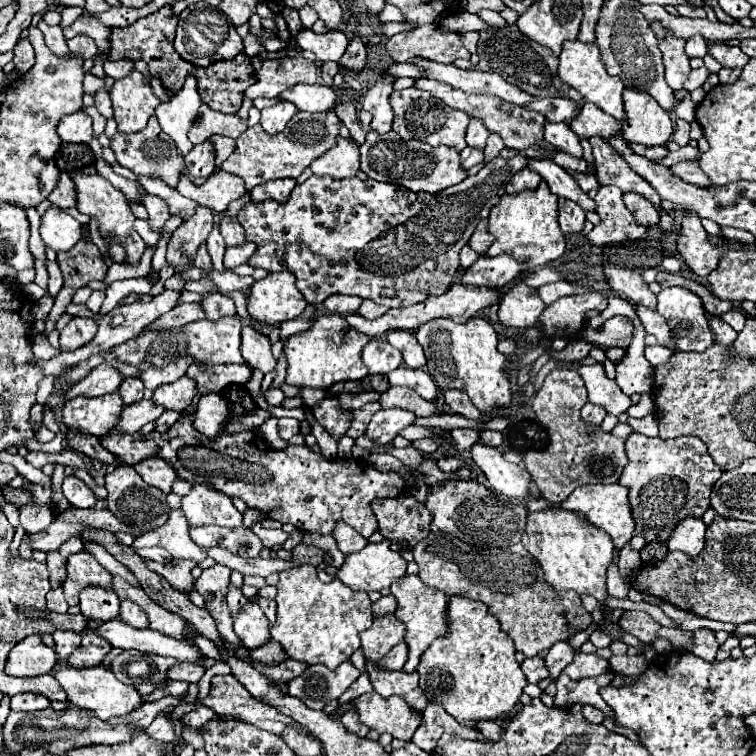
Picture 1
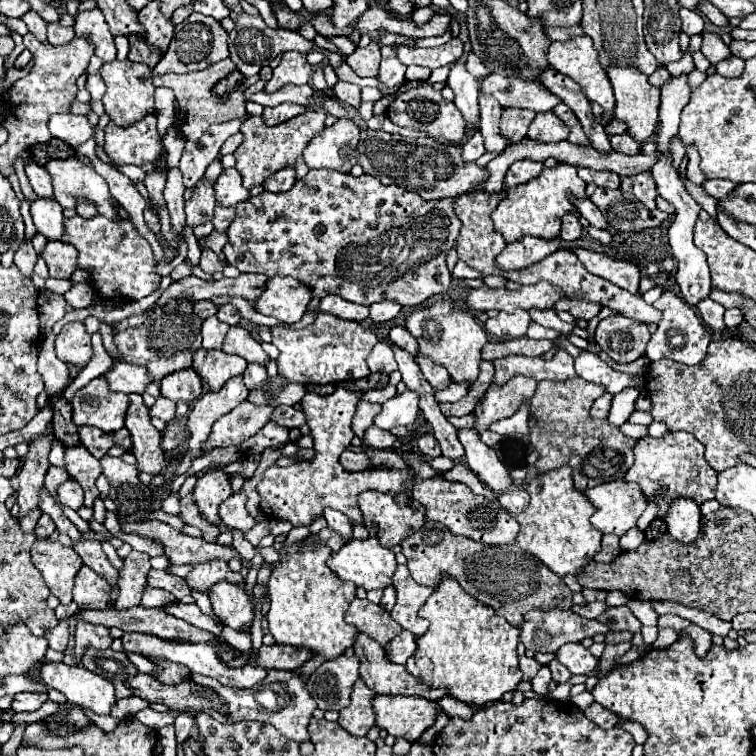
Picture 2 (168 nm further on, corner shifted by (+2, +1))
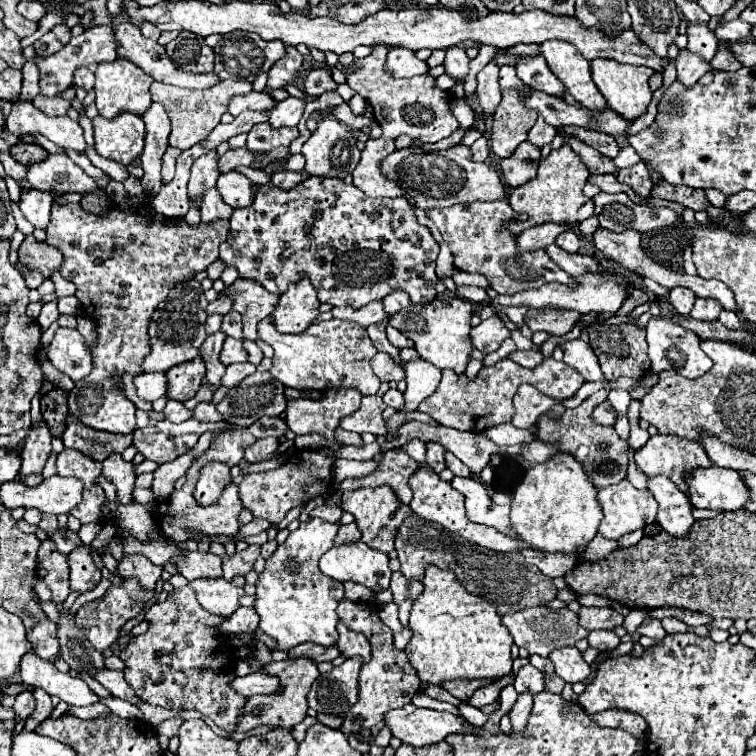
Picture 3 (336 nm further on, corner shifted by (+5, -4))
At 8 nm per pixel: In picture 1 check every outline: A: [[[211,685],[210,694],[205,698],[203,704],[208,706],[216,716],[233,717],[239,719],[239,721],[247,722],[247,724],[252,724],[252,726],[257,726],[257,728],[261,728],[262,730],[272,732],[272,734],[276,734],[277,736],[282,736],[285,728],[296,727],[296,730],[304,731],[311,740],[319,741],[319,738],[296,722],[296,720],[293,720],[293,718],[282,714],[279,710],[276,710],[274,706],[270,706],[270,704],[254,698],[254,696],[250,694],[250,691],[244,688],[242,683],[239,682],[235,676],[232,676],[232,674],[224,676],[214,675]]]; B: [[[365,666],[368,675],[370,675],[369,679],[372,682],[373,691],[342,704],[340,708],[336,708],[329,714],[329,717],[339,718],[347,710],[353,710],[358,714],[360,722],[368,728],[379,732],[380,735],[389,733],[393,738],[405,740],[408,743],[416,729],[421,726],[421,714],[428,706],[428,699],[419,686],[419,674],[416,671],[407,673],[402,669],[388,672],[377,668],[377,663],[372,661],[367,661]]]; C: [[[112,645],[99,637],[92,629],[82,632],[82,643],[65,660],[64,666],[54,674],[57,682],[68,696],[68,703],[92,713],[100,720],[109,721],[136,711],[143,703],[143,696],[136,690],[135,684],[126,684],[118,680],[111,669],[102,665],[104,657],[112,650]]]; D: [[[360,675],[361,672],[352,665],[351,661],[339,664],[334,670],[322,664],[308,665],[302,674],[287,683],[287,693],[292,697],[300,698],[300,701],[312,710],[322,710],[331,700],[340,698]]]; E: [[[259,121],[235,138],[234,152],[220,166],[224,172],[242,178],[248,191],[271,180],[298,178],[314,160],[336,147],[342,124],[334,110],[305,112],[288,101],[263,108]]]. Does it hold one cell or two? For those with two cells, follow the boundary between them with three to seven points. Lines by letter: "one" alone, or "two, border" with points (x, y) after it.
A: one
B: two, border (373, 691), (384, 697), (398, 695), (420, 714)
C: two, border (65, 664), (77, 668), (101, 665)
D: one
E: two, border (298, 110), (283, 128), (274, 134), (268, 133), (259, 122)

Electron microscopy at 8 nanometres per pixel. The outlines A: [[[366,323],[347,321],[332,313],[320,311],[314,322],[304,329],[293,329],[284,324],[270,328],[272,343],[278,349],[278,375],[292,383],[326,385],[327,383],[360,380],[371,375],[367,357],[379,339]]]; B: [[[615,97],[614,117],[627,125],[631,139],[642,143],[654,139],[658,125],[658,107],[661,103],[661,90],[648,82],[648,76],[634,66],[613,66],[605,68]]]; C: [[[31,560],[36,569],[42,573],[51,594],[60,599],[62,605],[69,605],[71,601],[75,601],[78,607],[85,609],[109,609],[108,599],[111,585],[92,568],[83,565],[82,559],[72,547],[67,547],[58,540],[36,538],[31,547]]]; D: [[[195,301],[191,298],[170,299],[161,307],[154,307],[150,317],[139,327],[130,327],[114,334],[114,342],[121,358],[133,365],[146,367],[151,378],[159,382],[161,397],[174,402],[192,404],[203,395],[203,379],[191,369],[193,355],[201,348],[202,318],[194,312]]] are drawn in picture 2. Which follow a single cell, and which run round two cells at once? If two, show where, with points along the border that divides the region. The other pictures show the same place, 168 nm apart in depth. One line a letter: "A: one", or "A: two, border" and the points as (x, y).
A: one
B: one
C: two, border (83, 566), (75, 573), (73, 578), (73, 600)
D: two, border (190, 367), (181, 368), (173, 373), (170, 372), (158, 381)

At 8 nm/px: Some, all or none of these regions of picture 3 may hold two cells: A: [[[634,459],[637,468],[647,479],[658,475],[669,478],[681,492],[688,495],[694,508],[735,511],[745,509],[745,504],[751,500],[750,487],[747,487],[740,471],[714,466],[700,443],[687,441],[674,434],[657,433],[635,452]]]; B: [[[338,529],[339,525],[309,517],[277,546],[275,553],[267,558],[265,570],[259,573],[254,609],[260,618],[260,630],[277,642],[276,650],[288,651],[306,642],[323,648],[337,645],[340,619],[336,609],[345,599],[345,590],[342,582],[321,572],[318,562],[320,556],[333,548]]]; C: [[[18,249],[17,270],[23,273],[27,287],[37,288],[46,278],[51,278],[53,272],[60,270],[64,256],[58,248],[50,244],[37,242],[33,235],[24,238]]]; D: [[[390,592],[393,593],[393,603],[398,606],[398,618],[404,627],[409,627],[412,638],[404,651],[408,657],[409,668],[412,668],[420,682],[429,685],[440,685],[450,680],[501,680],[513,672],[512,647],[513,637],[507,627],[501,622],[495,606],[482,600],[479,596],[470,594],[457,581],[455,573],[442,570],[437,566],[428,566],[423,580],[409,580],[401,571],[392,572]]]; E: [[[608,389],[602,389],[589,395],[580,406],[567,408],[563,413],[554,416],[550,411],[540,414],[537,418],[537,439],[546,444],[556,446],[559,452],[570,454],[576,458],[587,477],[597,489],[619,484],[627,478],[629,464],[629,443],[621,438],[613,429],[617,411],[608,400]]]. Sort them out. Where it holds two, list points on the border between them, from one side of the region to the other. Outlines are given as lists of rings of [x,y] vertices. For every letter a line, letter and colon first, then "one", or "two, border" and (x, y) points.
A: two, border (712, 465), (709, 467), (699, 467), (686, 478), (688, 485), (687, 493)
B: one
C: two, border (19, 263), (37, 270), (44, 278)
D: two, border (422, 581), (422, 591), (412, 602), (408, 626)
E: two, border (607, 400), (604, 399), (592, 411), (591, 417), (599, 424), (612, 427)

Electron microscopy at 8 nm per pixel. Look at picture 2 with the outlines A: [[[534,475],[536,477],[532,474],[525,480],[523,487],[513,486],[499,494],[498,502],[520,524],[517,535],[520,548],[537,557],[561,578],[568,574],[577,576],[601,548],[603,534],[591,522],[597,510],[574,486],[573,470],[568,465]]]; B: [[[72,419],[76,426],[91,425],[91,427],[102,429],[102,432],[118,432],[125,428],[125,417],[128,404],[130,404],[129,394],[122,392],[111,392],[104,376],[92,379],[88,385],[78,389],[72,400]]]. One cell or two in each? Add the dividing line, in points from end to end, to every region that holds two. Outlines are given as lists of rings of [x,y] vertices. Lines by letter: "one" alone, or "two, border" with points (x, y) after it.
A: two, border (521, 487), (529, 496), (529, 500), (528, 504), (515, 518)
B: one

